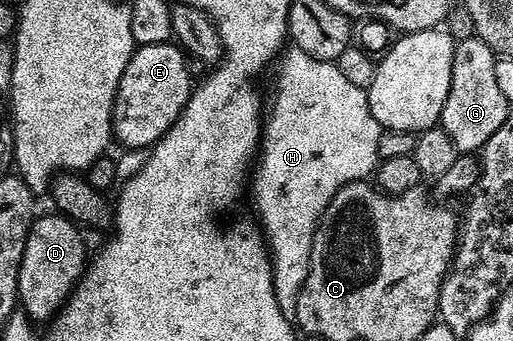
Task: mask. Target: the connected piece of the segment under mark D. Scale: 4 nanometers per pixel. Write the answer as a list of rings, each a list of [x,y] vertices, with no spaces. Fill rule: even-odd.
[[[39,215],[30,225],[18,271],[18,304],[34,322],[49,322],[58,315],[59,308],[70,297],[88,263],[86,244],[78,233],[79,225],[69,216],[53,215]]]

